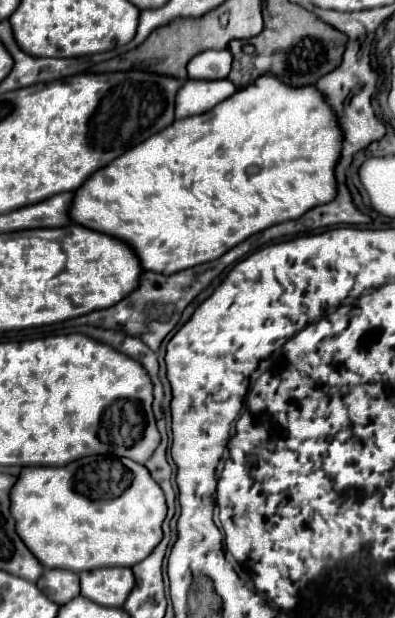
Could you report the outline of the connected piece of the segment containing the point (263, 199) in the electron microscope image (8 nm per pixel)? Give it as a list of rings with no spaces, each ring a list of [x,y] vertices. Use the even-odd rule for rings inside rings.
[[[265,74],[259,76],[253,84],[247,88],[237,90],[233,96],[227,100],[219,102],[213,110],[197,116],[189,116],[185,120],[175,120],[171,128],[165,128],[159,132],[159,136],[151,136],[151,140],[145,140],[139,144],[139,148],[131,148],[131,152],[125,152],[115,160],[115,164],[107,164],[107,168],[101,168],[75,192],[75,204],[71,208],[71,218],[73,222],[115,236],[123,242],[129,242],[129,246],[135,250],[135,254],[141,260],[141,266],[151,272],[179,272],[183,268],[191,268],[197,264],[205,264],[211,260],[217,260],[223,256],[227,250],[237,246],[239,242],[247,240],[249,236],[275,226],[279,222],[289,222],[301,218],[307,210],[321,206],[325,202],[331,202],[337,196],[337,184],[335,184],[335,166],[341,160],[341,150],[343,150],[343,132],[339,128],[339,118],[335,118],[333,106],[323,98],[323,94],[315,86],[301,86],[293,88],[287,86],[283,80],[279,80],[277,74]]]

